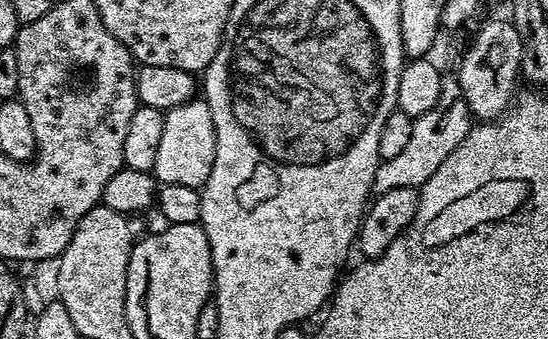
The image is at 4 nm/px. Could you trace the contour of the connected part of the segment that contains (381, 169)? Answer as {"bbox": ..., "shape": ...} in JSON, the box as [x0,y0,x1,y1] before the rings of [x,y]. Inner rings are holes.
{"bbox":[372,75,474,194],"shape":[[[450,75],[444,77],[442,95],[438,99],[438,103],[434,103],[434,107],[430,107],[430,111],[426,111],[426,115],[415,118],[414,132],[410,134],[410,144],[395,159],[380,162],[372,184],[372,188],[377,194],[390,191],[394,187],[424,185],[426,179],[430,179],[430,175],[434,175],[434,171],[438,171],[438,167],[442,167],[446,155],[450,155],[450,151],[454,151],[454,147],[458,147],[458,143],[462,143],[462,139],[466,139],[466,135],[474,124],[474,118],[468,110],[469,98],[464,97],[465,86],[457,78],[456,81]]]}

